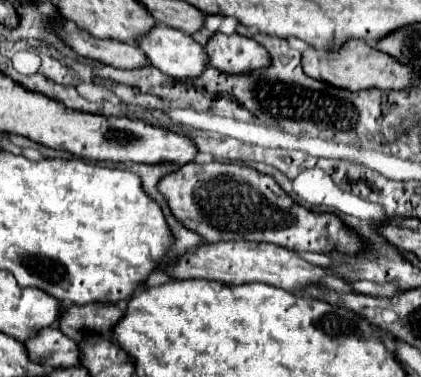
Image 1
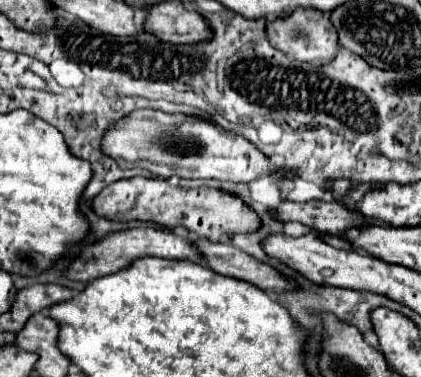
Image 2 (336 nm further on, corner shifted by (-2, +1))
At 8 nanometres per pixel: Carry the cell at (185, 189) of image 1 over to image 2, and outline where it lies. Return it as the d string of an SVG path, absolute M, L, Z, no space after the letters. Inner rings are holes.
M132 177L122 179L108 185L96 201L92 201L94 211L102 217L114 221L152 221L162 227L186 227L194 237L208 239L218 243L222 237L232 237L236 233L254 233L260 229L262 221L258 213L248 207L238 195L228 193L224 189L212 187L198 187L198 189L184 189L172 187L166 179L148 179L148 177Z

